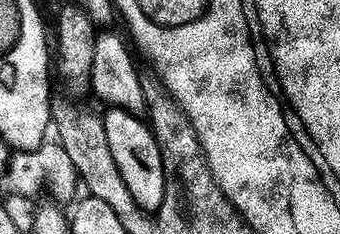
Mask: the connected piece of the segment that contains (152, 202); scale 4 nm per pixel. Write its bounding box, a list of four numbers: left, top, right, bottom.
[103,107,165,214]

